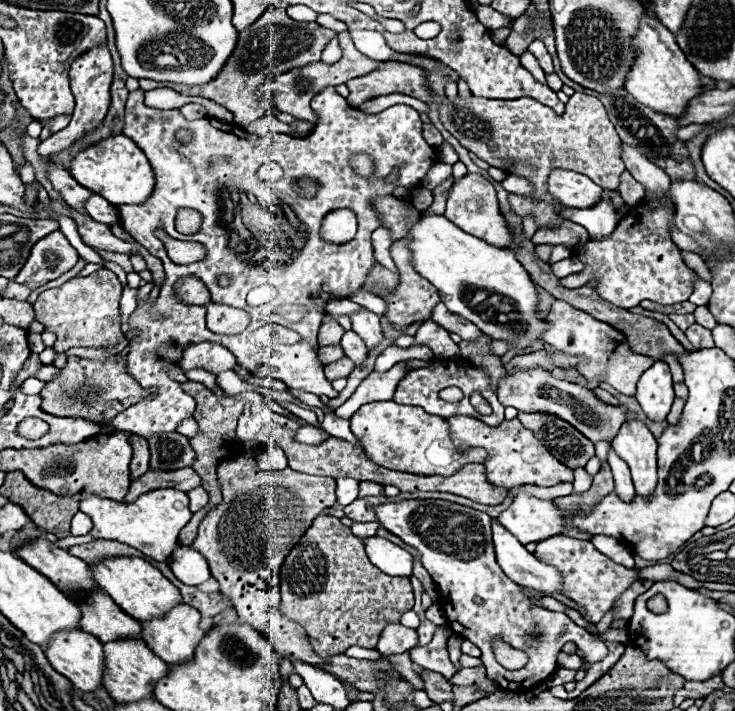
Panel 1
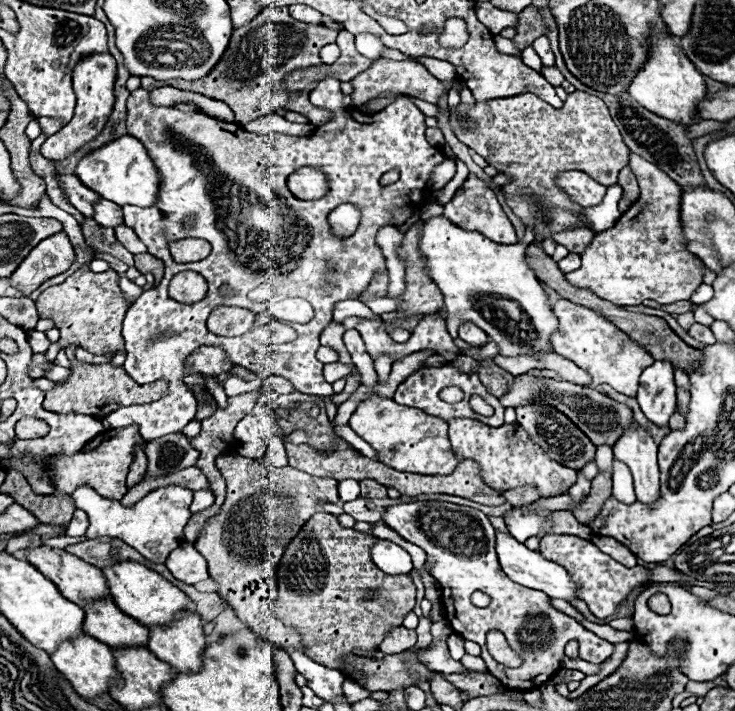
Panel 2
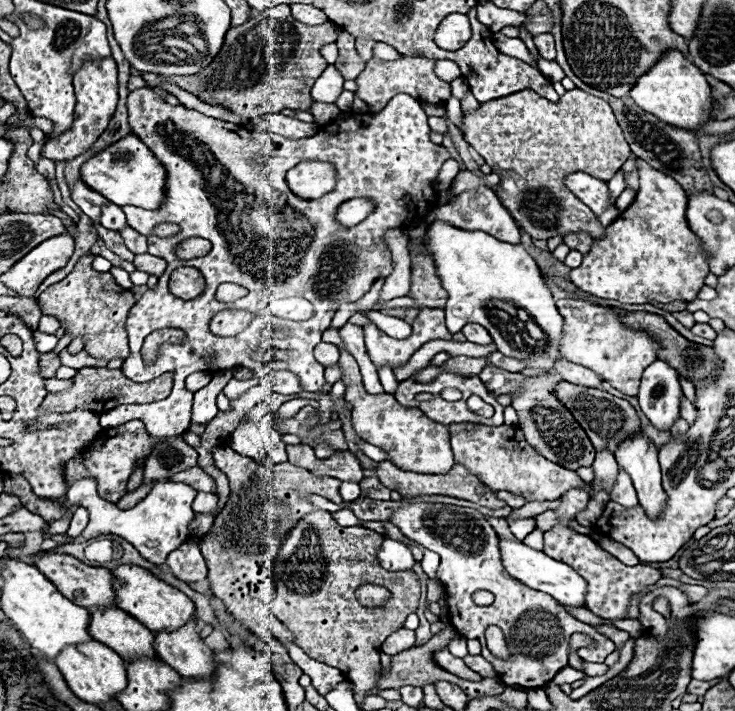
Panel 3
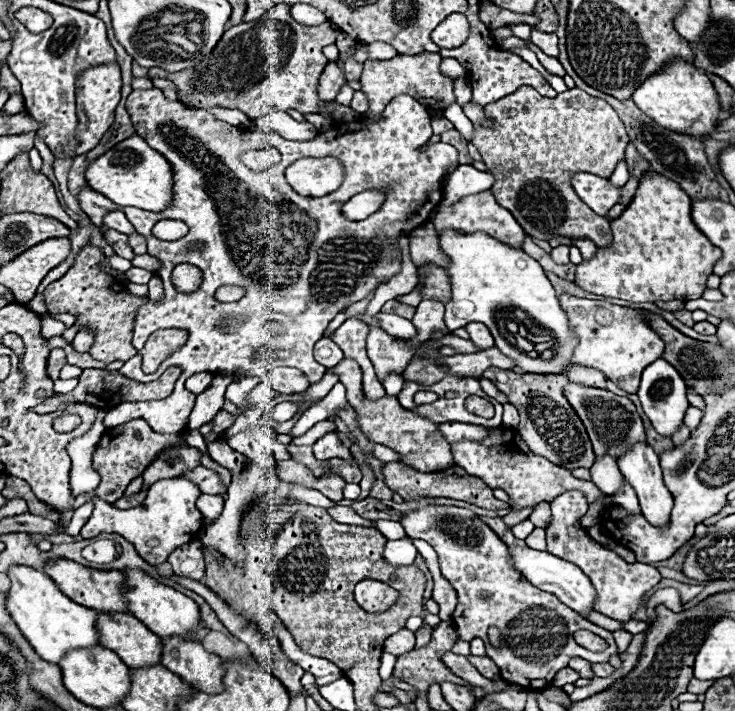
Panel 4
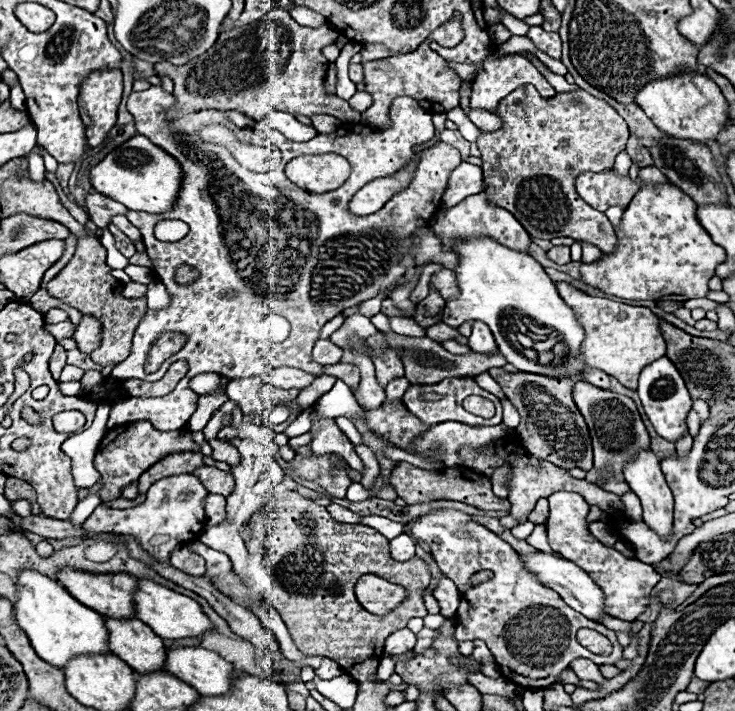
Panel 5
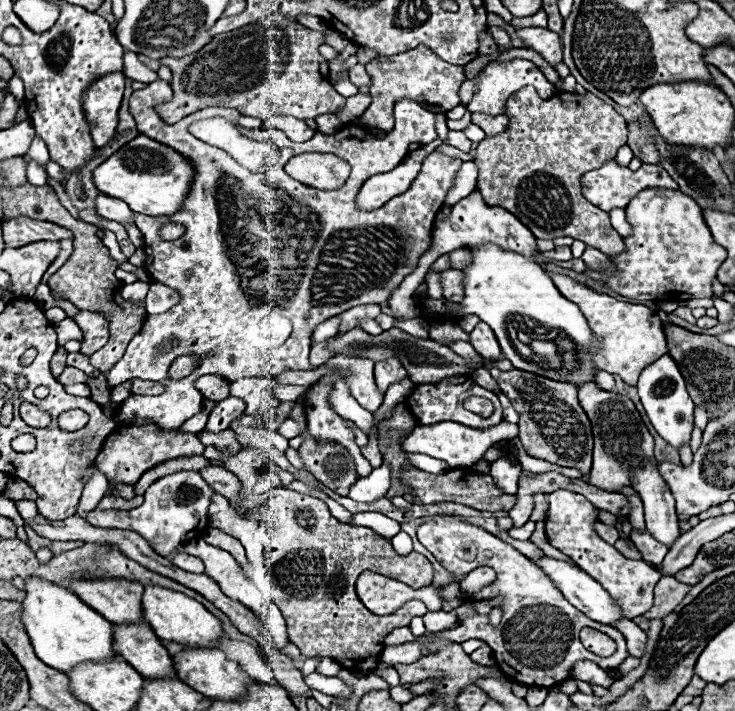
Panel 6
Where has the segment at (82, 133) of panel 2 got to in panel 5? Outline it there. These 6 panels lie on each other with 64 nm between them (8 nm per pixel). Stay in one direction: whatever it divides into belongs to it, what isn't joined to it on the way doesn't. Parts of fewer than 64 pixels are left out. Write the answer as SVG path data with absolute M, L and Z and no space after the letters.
M96 70L80 86L78 106L86 124L88 148L100 146L116 124L116 108L122 98L122 72Z

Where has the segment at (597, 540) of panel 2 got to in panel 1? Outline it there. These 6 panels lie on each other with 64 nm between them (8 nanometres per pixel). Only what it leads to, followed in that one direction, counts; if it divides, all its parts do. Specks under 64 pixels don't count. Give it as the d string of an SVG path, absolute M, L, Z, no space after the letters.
M606 535L592 536L590 542L603 554L610 556L614 562L626 568L634 568L635 561L630 550L618 539Z

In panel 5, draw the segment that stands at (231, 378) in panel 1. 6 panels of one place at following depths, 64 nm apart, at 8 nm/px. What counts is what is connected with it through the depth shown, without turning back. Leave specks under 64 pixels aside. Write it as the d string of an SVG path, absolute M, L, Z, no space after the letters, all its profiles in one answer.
M258 376L254 378L240 378L240 380L230 380L226 386L226 396L242 408L244 414L262 414L264 404L258 398L258 390L262 388L262 380Z

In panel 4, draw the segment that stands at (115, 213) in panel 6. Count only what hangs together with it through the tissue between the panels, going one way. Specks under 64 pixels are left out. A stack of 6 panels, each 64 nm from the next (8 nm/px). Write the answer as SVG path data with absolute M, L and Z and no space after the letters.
M82 188L80 196L78 196L80 208L84 210L84 214L88 214L88 218L92 220L94 226L102 226L104 224L104 216L112 210L122 210L118 204L112 204L112 200L108 200L106 196L100 196L100 192L94 192L92 188Z

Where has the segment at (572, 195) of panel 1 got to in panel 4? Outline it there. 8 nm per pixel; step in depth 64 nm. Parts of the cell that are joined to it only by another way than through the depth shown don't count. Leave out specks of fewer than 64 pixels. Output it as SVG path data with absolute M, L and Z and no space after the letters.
M580 172L572 178L572 186L576 190L576 194L600 216L606 216L606 212L620 202L622 198L622 188L612 186L612 182L608 178L596 176L596 174L588 174L588 172Z

